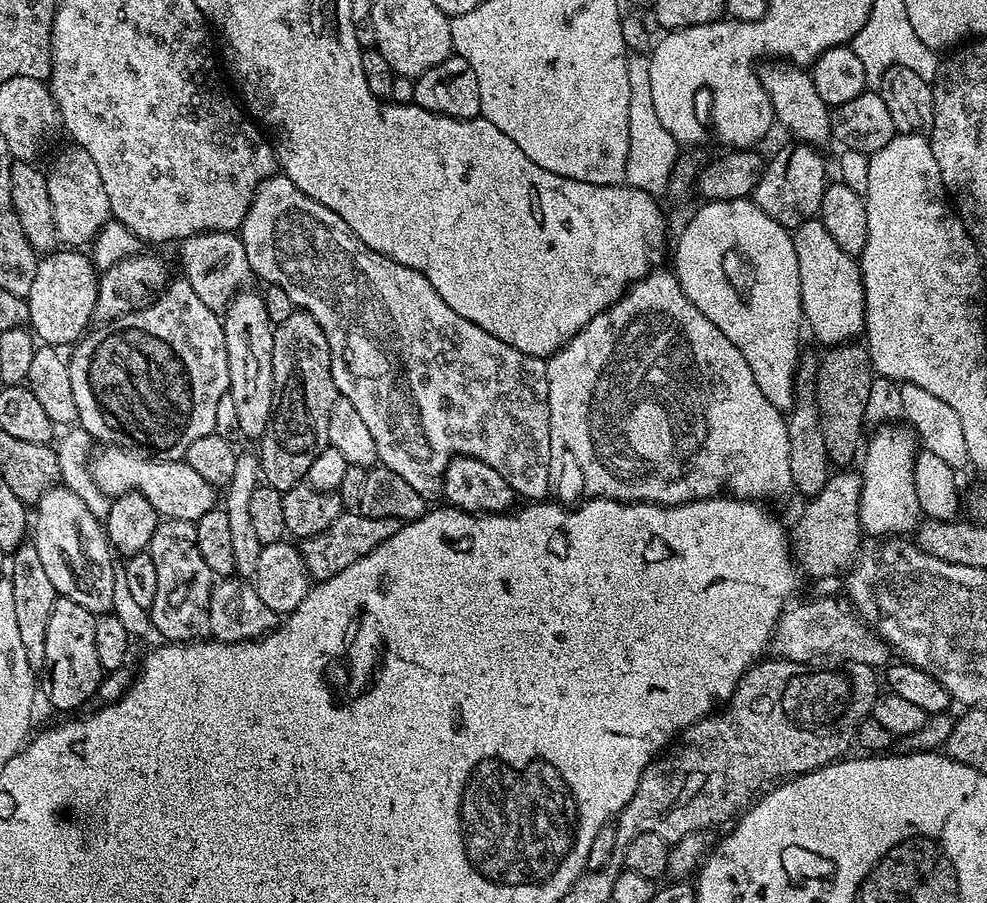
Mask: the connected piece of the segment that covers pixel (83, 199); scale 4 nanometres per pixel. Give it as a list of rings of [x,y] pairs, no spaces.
[[[79,146],[71,147],[58,153],[46,168],[50,206],[54,210],[57,241],[64,246],[88,246],[112,216],[110,198],[106,198],[106,186],[102,186],[102,174],[98,174],[94,158]]]

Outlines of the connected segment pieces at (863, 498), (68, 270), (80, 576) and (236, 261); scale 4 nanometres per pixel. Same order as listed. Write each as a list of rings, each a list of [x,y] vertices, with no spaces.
[[[893,422],[877,427],[874,431],[876,433],[873,436],[871,433],[867,437],[866,447],[862,452],[864,465],[859,465],[858,468],[860,473],[860,505],[858,506],[858,514],[860,515],[861,529],[867,535],[869,532],[872,538],[892,538],[897,534],[911,533],[918,524],[916,516],[919,517],[921,515],[921,510],[918,506],[918,494],[914,490],[914,462],[918,451],[918,441],[907,427],[904,427],[904,429],[899,428],[900,426],[899,423]]]
[[[53,250],[37,259],[34,283],[27,294],[28,324],[37,341],[45,345],[75,345],[89,331],[93,323],[95,298],[99,286],[98,269],[80,250]]]
[[[69,487],[46,489],[34,505],[34,536],[35,532],[38,558],[42,558],[57,594],[86,606],[93,614],[107,613],[112,607],[114,549],[108,543],[103,523],[87,509],[82,498]]]
[[[200,232],[196,236],[187,236],[179,245],[180,260],[184,263],[183,275],[194,286],[194,294],[206,302],[206,306],[217,310],[227,309],[228,303],[235,298],[236,293],[245,287],[247,280],[253,279],[252,267],[246,258],[246,250],[236,232]]]

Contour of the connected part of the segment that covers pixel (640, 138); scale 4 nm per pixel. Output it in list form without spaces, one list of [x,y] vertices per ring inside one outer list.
[[[632,54],[628,58],[630,74],[630,150],[626,162],[626,180],[629,185],[643,192],[651,192],[660,198],[669,191],[669,184],[678,159],[676,139],[658,122],[658,114],[654,110],[654,97],[650,95],[650,70],[648,56]]]

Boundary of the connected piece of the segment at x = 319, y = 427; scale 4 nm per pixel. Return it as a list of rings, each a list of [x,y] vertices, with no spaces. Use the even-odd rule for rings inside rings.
[[[303,310],[293,311],[286,321],[277,323],[274,328],[272,420],[258,441],[258,455],[260,471],[267,487],[281,493],[301,483],[307,477],[314,458],[318,458],[318,454],[322,454],[322,450],[329,447],[327,427],[338,393],[332,377],[332,351],[326,342],[324,331],[323,324]]]

